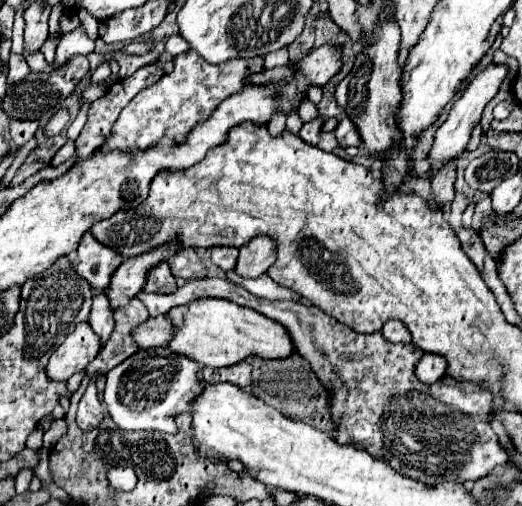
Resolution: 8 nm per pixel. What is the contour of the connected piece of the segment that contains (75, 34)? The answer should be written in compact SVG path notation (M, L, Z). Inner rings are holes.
M79 26L75 28L73 32L69 34L63 34L59 44L57 44L57 50L55 50L55 66L57 64L63 64L67 58L75 56L75 54L89 54L95 50L95 42L85 34L85 30Z

